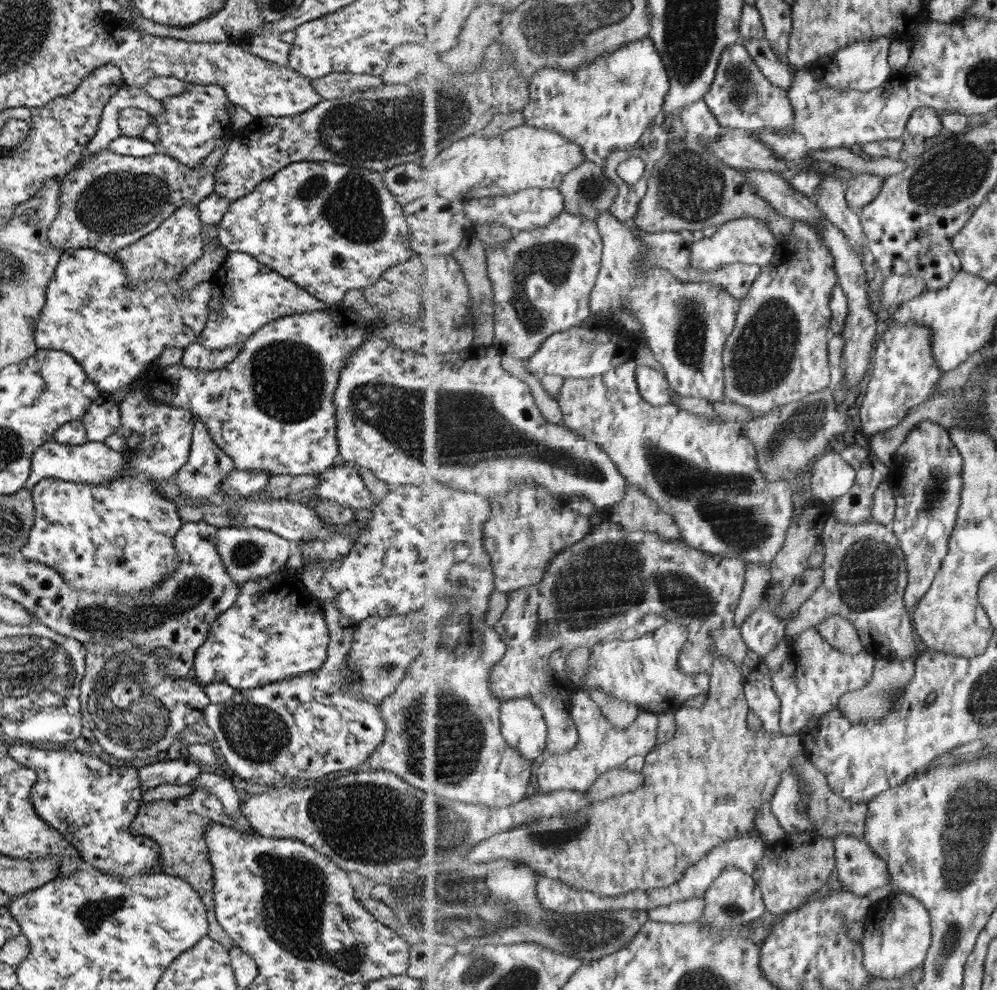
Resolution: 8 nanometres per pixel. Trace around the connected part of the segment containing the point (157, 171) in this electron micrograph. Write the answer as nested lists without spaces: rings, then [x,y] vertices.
[[[232,132],[223,135],[217,141],[212,153],[204,158],[197,168],[187,168],[161,150],[141,157],[115,154],[108,148],[92,154],[85,162],[79,163],[59,179],[58,209],[46,232],[47,242],[61,251],[86,248],[111,255],[121,247],[156,230],[177,207],[196,205],[213,192],[214,168],[224,153],[228,140],[231,139],[229,134],[232,135]]]

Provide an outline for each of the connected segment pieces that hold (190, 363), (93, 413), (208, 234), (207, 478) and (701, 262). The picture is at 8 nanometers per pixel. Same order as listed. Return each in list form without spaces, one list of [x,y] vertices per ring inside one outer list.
[[[200,336],[182,348],[180,363],[188,369],[213,370],[225,366],[238,353],[241,346],[235,345],[219,350],[209,350],[200,343]]]
[[[103,392],[88,406],[79,422],[84,428],[87,441],[103,442],[107,436],[118,432],[119,409],[109,393]]]
[[[200,228],[200,234],[204,239],[202,255],[190,264],[178,278],[178,286],[182,290],[191,290],[194,285],[209,283],[212,274],[223,262],[226,256],[226,249],[218,243],[214,228]]]
[[[195,418],[187,461],[171,477],[175,481],[177,490],[179,490],[179,496],[183,500],[191,500],[191,502],[203,504],[215,497],[217,488],[232,470],[233,464],[231,458],[225,455],[219,449],[219,446],[211,441],[207,428],[203,427],[203,423],[198,418]]]
[[[757,217],[735,219],[719,227],[718,232],[712,237],[700,237],[692,245],[692,265],[703,272],[715,271],[719,267],[733,263],[767,266],[773,258],[779,242],[776,234],[773,234],[769,224],[765,221],[765,219]]]

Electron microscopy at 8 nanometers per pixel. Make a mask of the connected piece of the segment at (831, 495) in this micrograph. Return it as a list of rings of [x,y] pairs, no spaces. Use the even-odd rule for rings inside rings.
[[[827,452],[819,456],[819,460],[811,466],[810,476],[811,492],[829,507],[848,494],[855,484],[855,468],[847,464],[837,452]]]

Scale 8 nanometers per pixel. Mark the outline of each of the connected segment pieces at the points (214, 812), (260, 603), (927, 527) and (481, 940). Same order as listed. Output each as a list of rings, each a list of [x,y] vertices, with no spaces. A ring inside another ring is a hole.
[[[195,787],[186,797],[172,800],[154,800],[148,803],[139,800],[135,820],[130,823],[130,833],[150,838],[158,846],[160,864],[156,864],[150,870],[151,873],[173,875],[190,884],[197,892],[206,913],[206,936],[229,950],[234,947],[233,941],[219,927],[214,914],[212,868],[204,841],[204,826],[212,822],[218,822],[246,835],[259,835],[249,826],[242,814],[239,813],[235,819],[226,817],[221,802],[203,787]]]
[[[283,566],[279,569],[279,571],[274,572],[265,578],[243,582],[239,585],[239,592],[237,598],[234,600],[234,603],[210,623],[205,640],[195,649],[193,657],[192,667],[194,673],[192,678],[199,686],[204,687],[205,685],[213,682],[223,682],[235,690],[252,689],[283,678],[289,678],[290,676],[301,674],[303,672],[317,670],[321,664],[323,664],[323,661],[326,659],[328,630],[324,618],[322,617],[322,603],[319,602],[318,599],[313,598],[312,593],[310,593],[304,585],[301,584],[299,577],[291,577],[291,575],[287,575],[285,571],[285,566]]]
[[[931,421],[921,422],[912,428],[906,442],[900,446],[894,458],[889,462],[889,480],[893,486],[897,502],[894,521],[894,533],[900,540],[908,562],[908,588],[905,600],[909,609],[915,608],[929,592],[936,574],[940,572],[944,558],[950,551],[950,539],[956,533],[956,522],[961,507],[961,494],[964,492],[964,458],[953,443],[950,428]]]
[[[461,848],[461,852],[457,850],[455,854],[453,854],[453,852],[447,852],[447,860],[445,860],[445,856],[443,856],[443,858],[439,858],[439,860],[437,860],[437,858],[435,858],[435,860],[421,858],[421,864],[419,864],[419,866],[414,866],[413,870],[398,874],[397,878],[393,881],[375,883],[371,888],[371,898],[391,908],[393,915],[395,915],[397,918],[397,922],[400,922],[401,927],[400,931],[398,932],[400,938],[407,940],[409,944],[411,944],[416,950],[421,952],[427,958],[432,958],[439,953],[453,948],[472,949],[477,946],[493,946],[494,944],[535,942],[555,952],[574,956],[575,958],[583,958],[586,962],[590,962],[593,959],[600,959],[605,955],[615,954],[617,951],[624,950],[625,946],[629,946],[629,942],[633,942],[633,938],[637,939],[637,934],[640,934],[642,927],[649,922],[650,910],[605,910],[601,913],[580,913],[573,915],[561,915],[559,913],[553,913],[553,911],[545,911],[545,908],[541,907],[541,901],[539,901],[537,898],[538,880],[542,875],[535,868],[531,868],[529,864],[507,862],[487,864],[486,862],[469,862],[469,852],[465,854],[465,851],[465,848]]]

